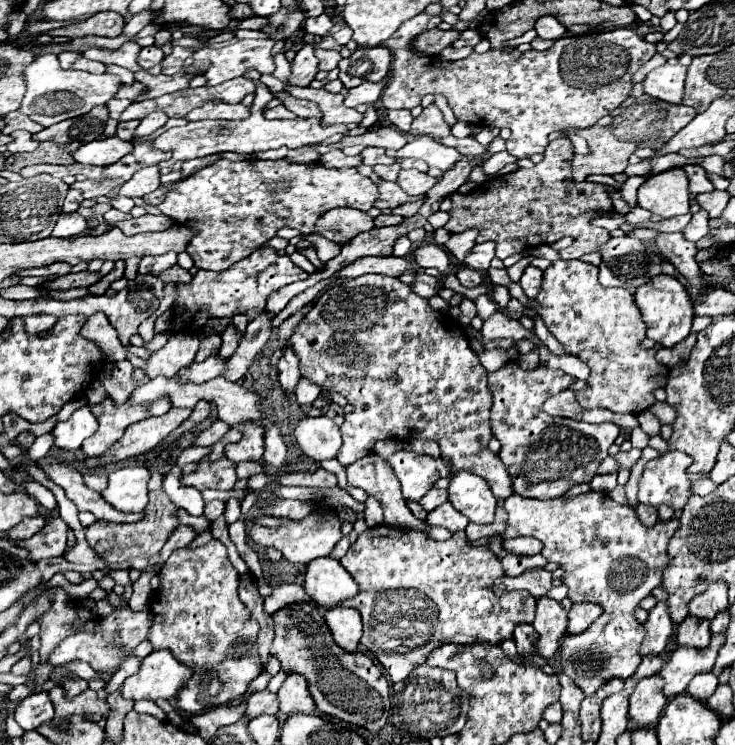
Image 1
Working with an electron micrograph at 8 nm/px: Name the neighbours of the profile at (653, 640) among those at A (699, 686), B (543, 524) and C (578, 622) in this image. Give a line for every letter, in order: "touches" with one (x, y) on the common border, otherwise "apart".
A: apart
B: touches (642, 640)
C: apart

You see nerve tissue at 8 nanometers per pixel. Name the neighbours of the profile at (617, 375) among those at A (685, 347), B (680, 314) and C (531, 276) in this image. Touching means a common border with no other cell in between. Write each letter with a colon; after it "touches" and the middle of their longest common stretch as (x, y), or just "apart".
A: touches (659, 362)
B: touches (640, 315)
C: touches (542, 284)

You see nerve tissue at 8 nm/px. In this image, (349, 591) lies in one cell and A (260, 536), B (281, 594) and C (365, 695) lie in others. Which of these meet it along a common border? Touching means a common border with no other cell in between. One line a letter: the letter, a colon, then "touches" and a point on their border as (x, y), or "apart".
A: touches (315, 559)
B: touches (307, 594)
C: touches (320, 606)

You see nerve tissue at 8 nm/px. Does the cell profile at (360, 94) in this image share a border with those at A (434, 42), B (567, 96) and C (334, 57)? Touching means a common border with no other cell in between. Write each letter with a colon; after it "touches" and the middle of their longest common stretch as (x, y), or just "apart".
A: apart
B: touches (383, 90)
C: apart

